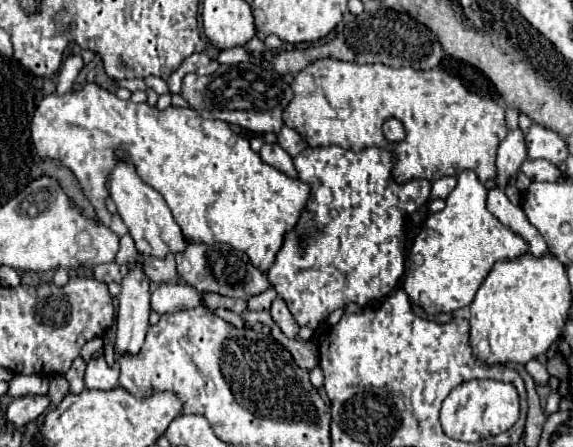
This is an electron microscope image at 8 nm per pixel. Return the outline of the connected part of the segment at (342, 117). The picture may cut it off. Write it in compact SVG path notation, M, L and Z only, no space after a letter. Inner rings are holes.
M318 59L296 75L296 79L292 81L292 89L294 99L286 107L282 119L286 127L300 133L308 147L338 145L354 153L366 147L382 147L390 151L394 157L392 179L396 183L408 183L412 179L428 179L434 183L444 175L458 177L458 173L462 171L474 171L478 179L486 183L496 175L496 149L508 133L504 121L504 107L492 101L490 97L480 97L468 91L458 77L452 77L442 69L416 71L412 67L392 69L382 63L360 65L338 59ZM388 117L398 117L404 123L406 127L404 141L400 143L386 141L386 137L382 135L382 123Z

